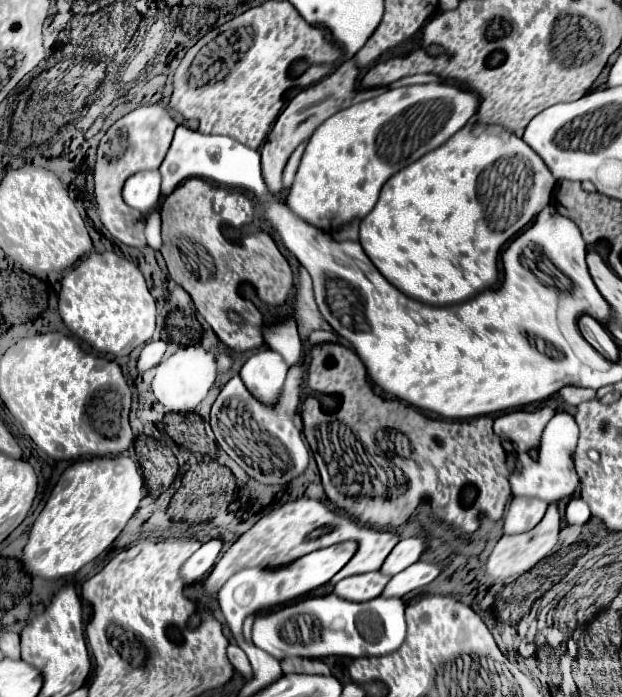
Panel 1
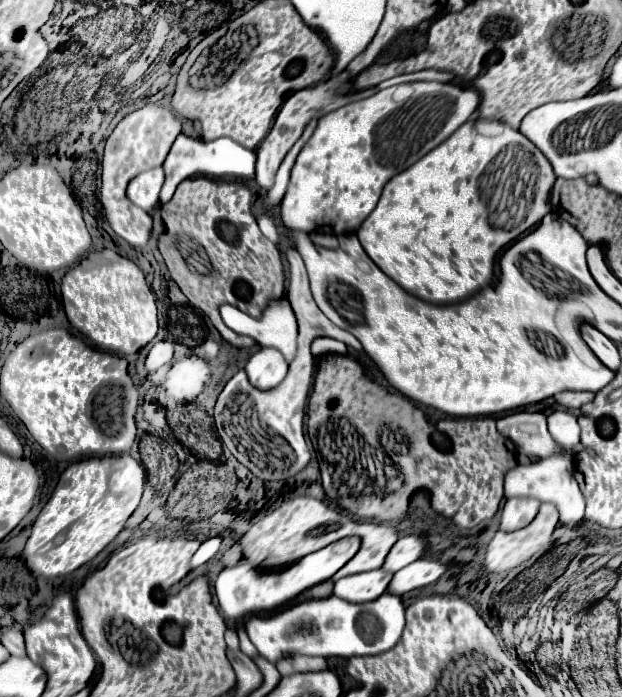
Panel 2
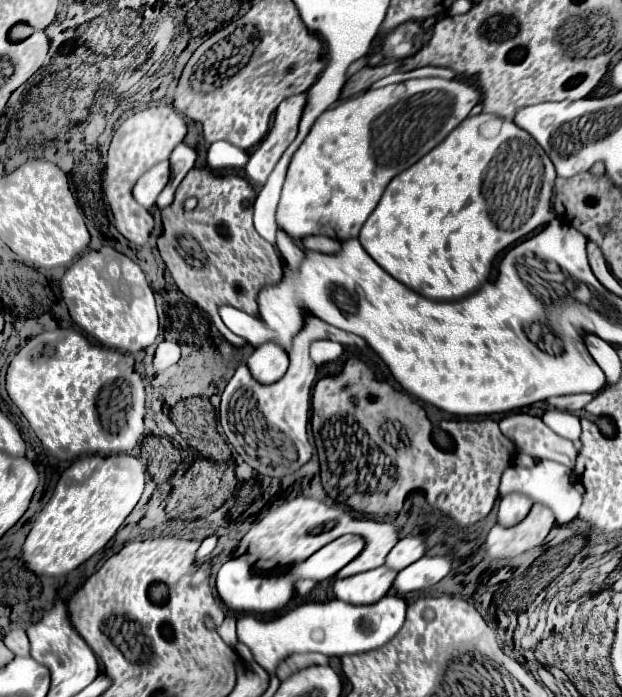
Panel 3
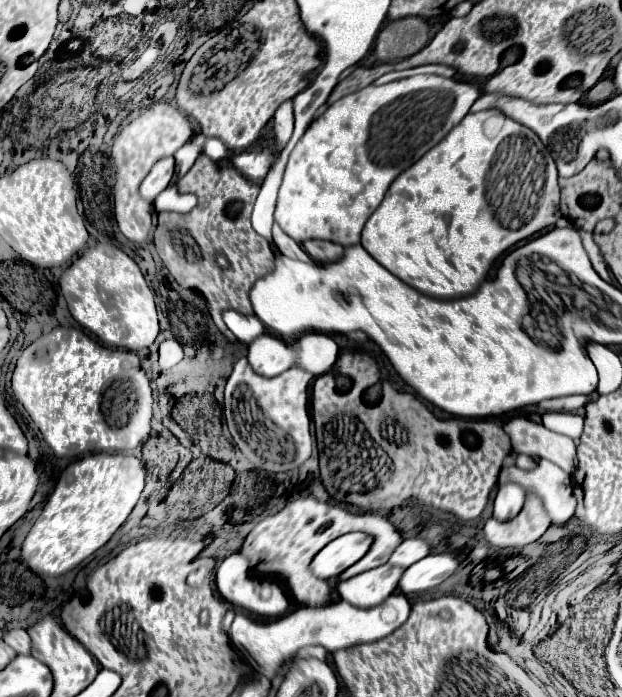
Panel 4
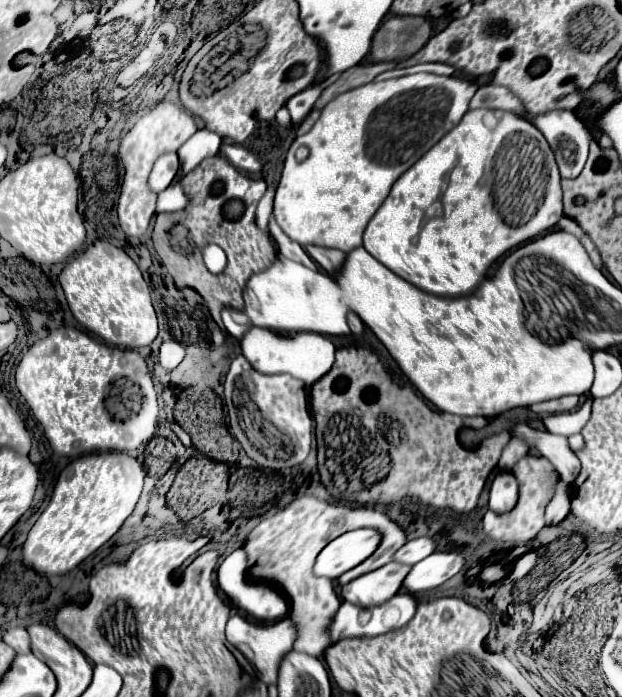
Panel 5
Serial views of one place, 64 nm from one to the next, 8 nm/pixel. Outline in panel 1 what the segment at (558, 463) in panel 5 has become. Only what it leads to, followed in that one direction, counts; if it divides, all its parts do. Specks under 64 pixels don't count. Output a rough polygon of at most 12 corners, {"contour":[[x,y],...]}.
{"contour":[[508,412],[494,420],[494,432],[522,452],[538,450],[544,426],[554,416]]}

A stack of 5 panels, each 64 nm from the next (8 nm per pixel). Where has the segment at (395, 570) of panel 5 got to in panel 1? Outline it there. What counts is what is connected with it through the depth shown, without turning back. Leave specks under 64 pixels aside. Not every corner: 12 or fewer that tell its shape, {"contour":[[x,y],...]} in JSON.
{"contour":[[348,576],[334,594],[350,602],[378,598],[390,576]]}

